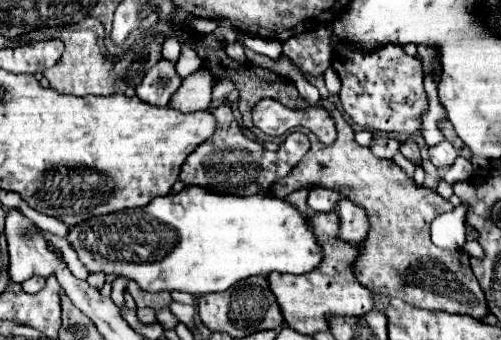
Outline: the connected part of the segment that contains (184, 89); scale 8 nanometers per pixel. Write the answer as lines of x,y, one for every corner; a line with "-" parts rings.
197,69
183,79
183,85
177,89
169,105
183,113
203,111
211,103
213,83
215,83
215,77
211,75
209,69

